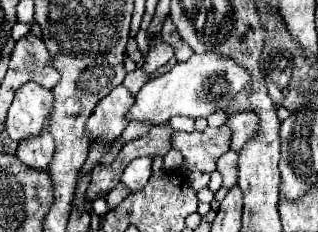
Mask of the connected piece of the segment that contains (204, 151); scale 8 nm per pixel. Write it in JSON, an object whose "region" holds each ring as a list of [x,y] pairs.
{"region":[[[222,125],[194,133],[174,133],[172,147],[182,151],[190,173],[212,173],[216,171],[216,161],[230,149],[230,129]]]}

